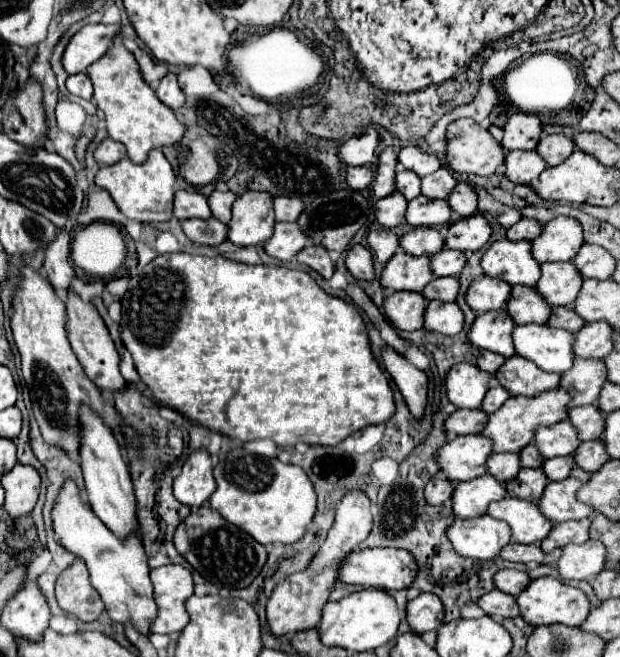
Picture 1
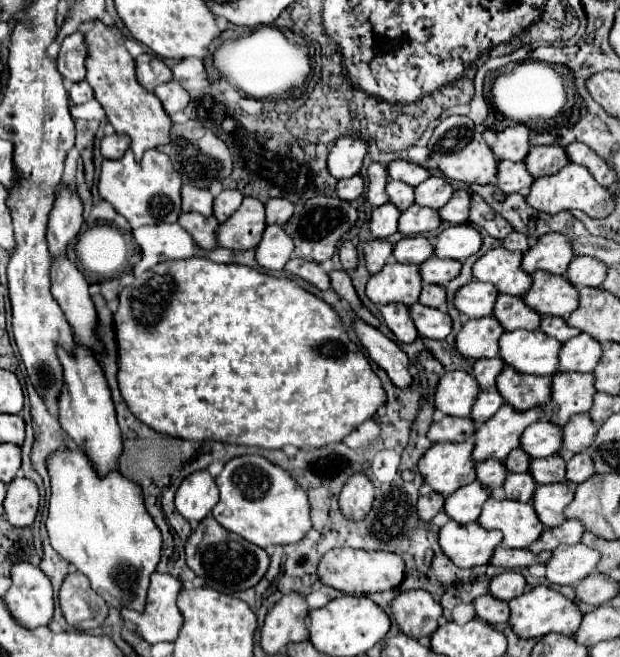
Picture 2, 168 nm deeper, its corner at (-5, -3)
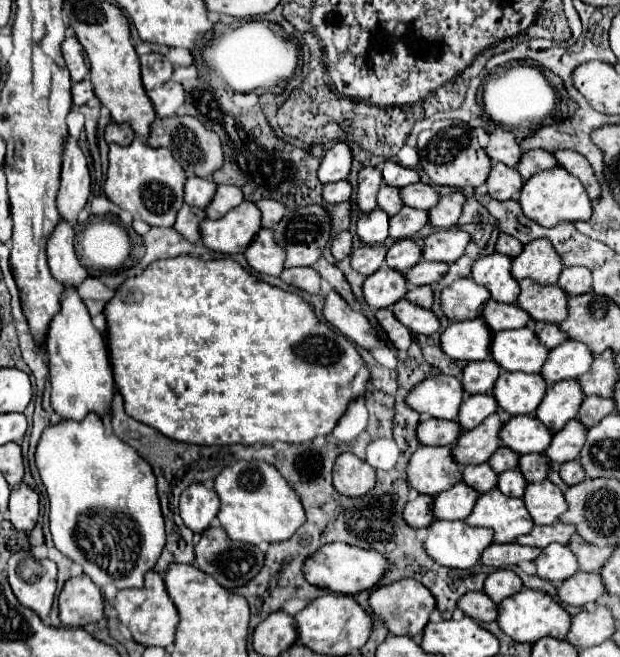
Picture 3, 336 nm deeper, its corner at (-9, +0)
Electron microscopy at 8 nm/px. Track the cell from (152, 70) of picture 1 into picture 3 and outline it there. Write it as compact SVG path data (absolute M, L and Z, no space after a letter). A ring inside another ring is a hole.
M163 54L141 56L141 78L145 90L165 84L171 78L171 74L173 74L173 66Z

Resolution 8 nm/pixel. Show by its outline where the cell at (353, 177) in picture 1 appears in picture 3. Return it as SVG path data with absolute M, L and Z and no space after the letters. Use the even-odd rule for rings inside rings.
M347 180L325 184L323 186L323 200L327 204L341 204L341 202L347 202L351 198L351 192L353 192L353 188Z

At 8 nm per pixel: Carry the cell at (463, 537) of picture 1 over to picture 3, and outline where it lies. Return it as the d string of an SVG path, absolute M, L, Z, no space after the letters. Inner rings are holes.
M435 520L427 528L425 552L441 566L471 568L479 562L481 552L493 542L487 528L473 528L465 522Z

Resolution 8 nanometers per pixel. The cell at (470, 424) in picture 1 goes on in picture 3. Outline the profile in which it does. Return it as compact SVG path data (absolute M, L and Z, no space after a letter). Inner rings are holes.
M427 418L421 420L417 426L415 434L419 444L423 446L451 446L455 444L461 428L453 420L437 420L437 418Z

